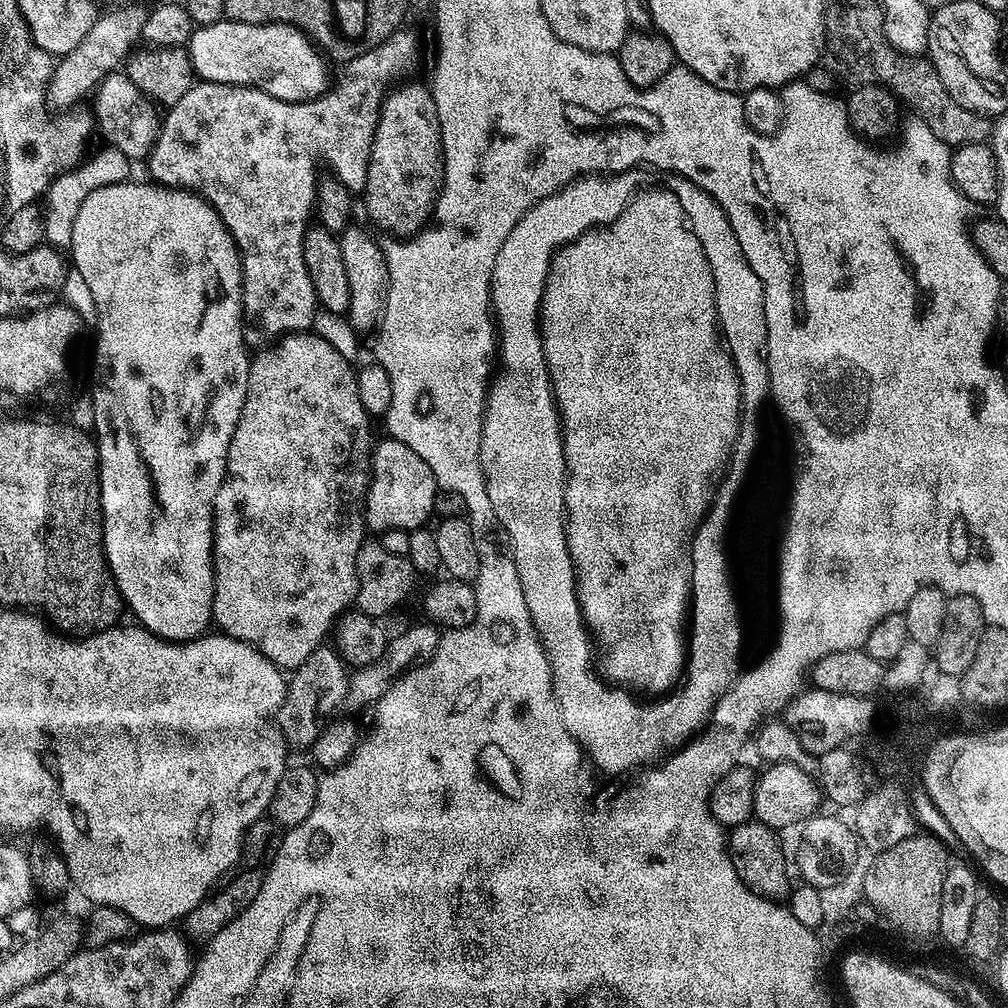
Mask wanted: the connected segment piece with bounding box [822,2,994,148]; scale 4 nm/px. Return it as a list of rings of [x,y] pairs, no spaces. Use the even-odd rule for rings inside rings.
[[[848,2],[848,32],[830,32],[830,22],[824,22],[822,64],[834,75],[853,80],[853,85],[876,84],[887,88],[893,97],[901,96],[917,111],[917,117],[926,122],[930,132],[949,147],[985,143],[991,137],[993,121],[953,99],[929,59],[923,55],[907,56],[890,46],[884,33],[884,15],[879,3]]]

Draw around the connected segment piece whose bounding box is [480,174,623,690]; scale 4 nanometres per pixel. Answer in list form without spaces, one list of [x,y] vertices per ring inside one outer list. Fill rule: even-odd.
[[[581,174],[569,179],[555,192],[537,200],[526,210],[526,214],[522,214],[522,218],[518,218],[514,230],[510,230],[510,234],[506,234],[500,243],[492,271],[490,308],[498,329],[500,373],[497,376],[495,373],[487,385],[480,425],[480,469],[484,472],[484,485],[490,498],[492,515],[497,525],[501,529],[504,527],[508,535],[507,547],[518,570],[518,582],[522,582],[526,610],[530,610],[534,630],[544,647],[544,653],[548,655],[548,661],[552,663],[552,684],[558,684],[558,690],[562,684],[576,684],[576,680],[586,674],[584,663],[592,660],[594,648],[590,643],[584,615],[580,612],[580,598],[576,595],[576,571],[568,549],[564,506],[564,437],[560,414],[552,395],[552,379],[548,377],[548,367],[542,359],[536,308],[538,312],[538,301],[545,295],[548,268],[552,265],[556,249],[571,245],[573,240],[580,239],[594,227],[609,224],[621,210],[620,180],[615,180],[612,174]]]

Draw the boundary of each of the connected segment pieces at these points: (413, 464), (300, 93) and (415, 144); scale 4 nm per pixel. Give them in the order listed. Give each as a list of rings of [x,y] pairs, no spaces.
[[[384,438],[372,450],[372,478],[368,481],[368,494],[362,511],[364,522],[373,533],[386,530],[411,530],[425,527],[436,512],[438,485],[430,466],[410,450],[401,440]]]
[[[225,18],[214,22],[214,26],[196,28],[186,45],[186,51],[192,60],[193,73],[201,81],[209,80],[219,84],[240,84],[244,88],[257,88],[282,102],[302,104],[306,100],[317,100],[330,87],[329,61],[325,59],[321,49],[313,43],[308,33],[300,31],[295,24],[279,22],[247,24]]]
[[[396,86],[384,97],[380,106],[380,121],[376,137],[368,155],[366,186],[362,193],[368,216],[380,228],[397,232],[397,237],[411,238],[429,223],[433,215],[436,198],[440,195],[444,174],[444,151],[440,149],[440,127],[434,98],[427,87],[400,88]]]

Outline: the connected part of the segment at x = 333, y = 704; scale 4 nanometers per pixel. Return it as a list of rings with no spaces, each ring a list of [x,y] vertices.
[[[321,646],[314,649],[310,658],[306,658],[306,662],[302,662],[291,673],[287,685],[288,693],[284,695],[278,717],[280,733],[284,735],[289,749],[311,749],[316,742],[316,737],[322,731],[320,719],[330,715],[336,707],[339,709],[346,698],[348,676],[337,649],[332,646]]]

